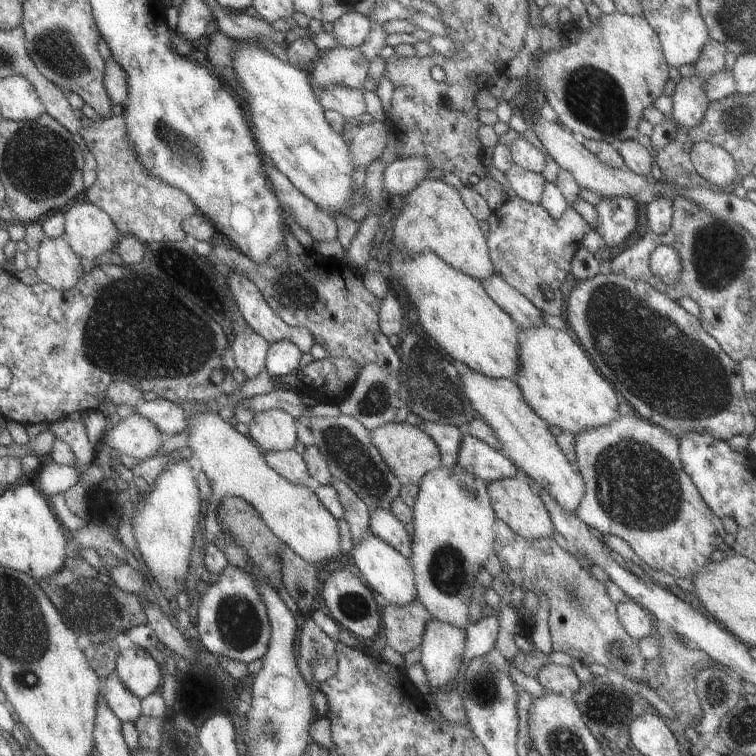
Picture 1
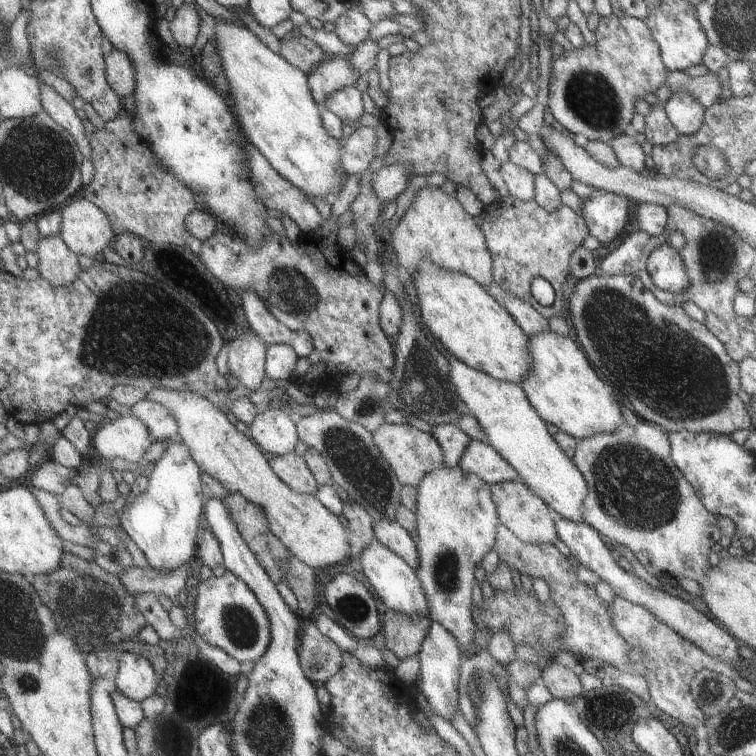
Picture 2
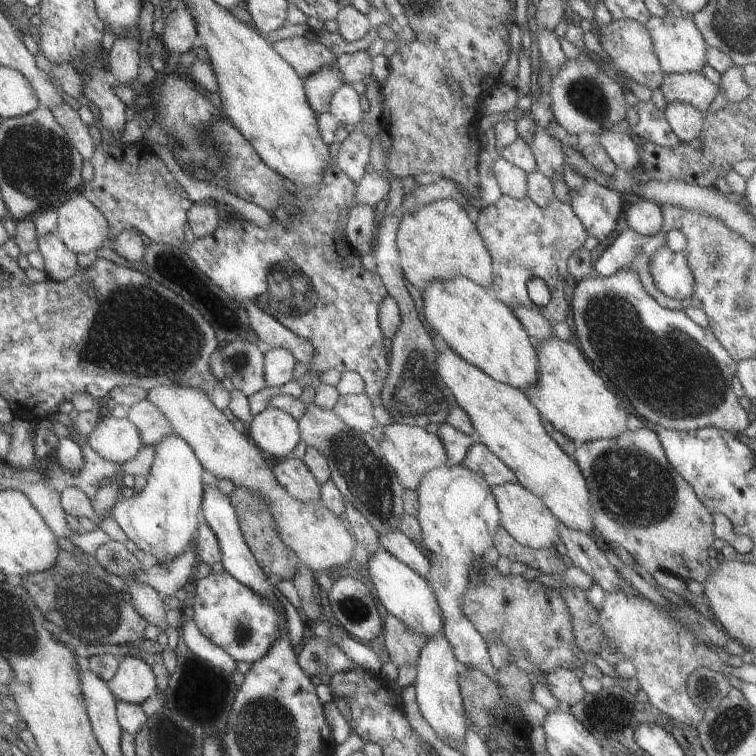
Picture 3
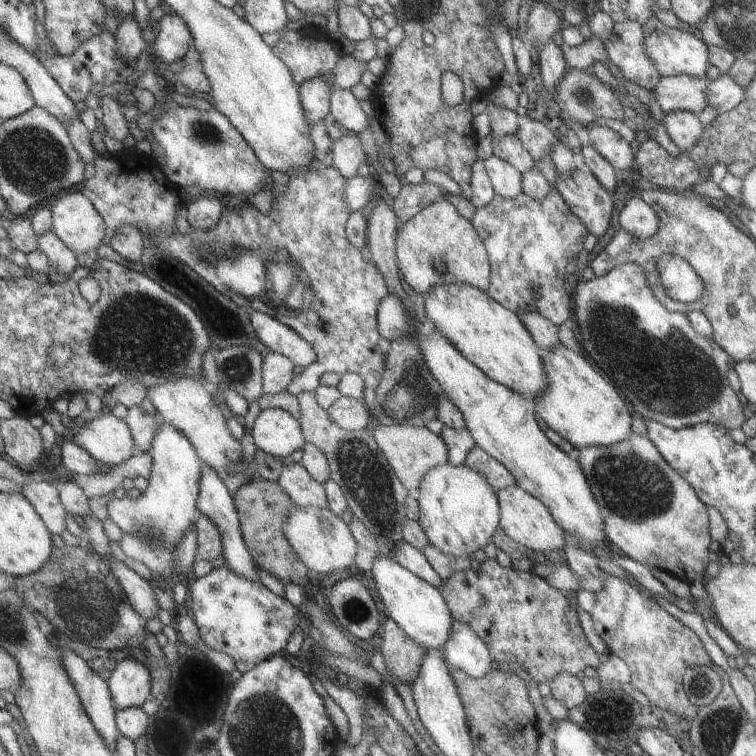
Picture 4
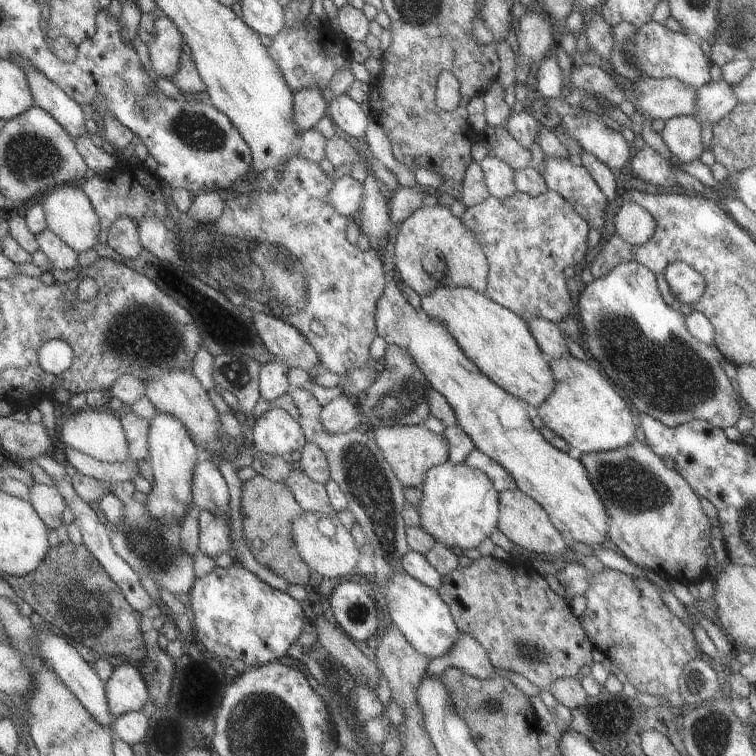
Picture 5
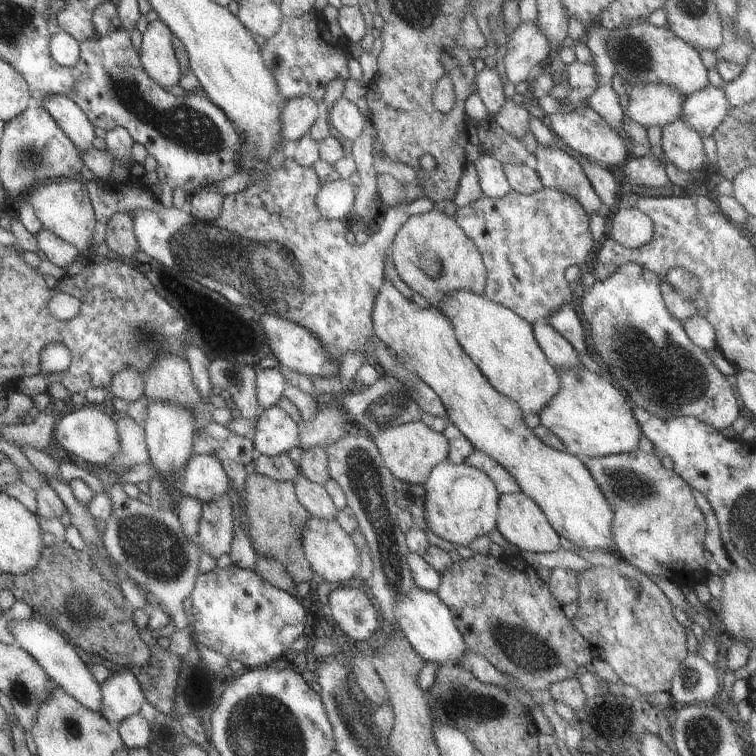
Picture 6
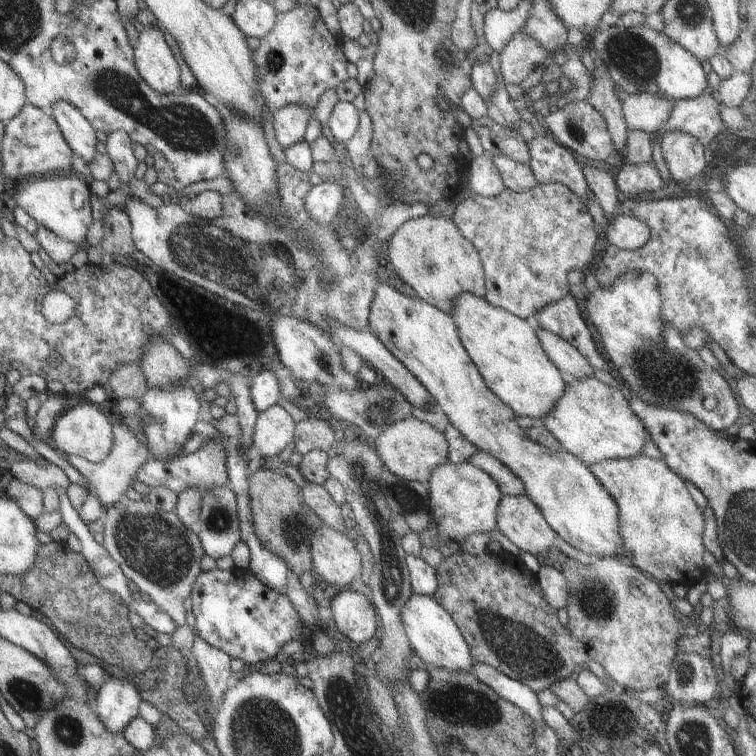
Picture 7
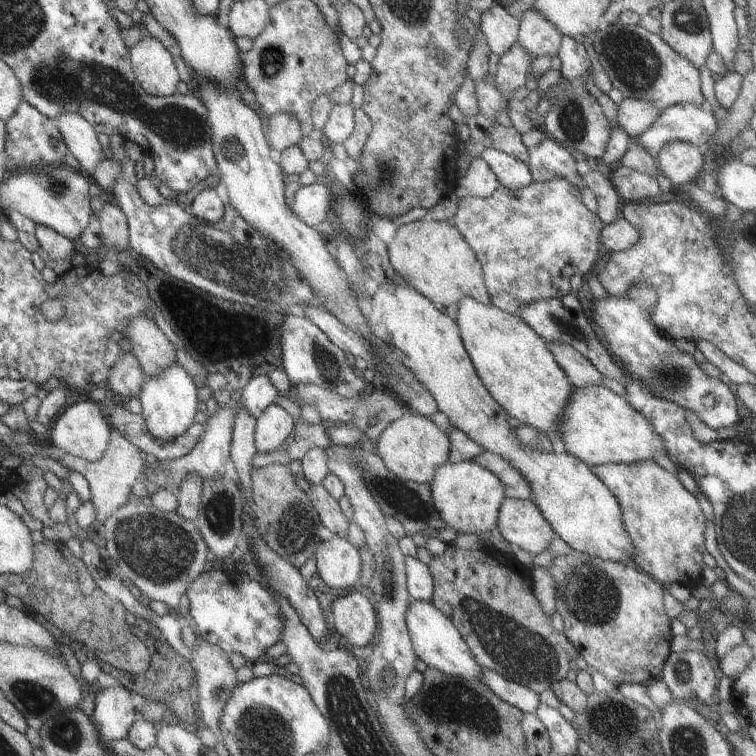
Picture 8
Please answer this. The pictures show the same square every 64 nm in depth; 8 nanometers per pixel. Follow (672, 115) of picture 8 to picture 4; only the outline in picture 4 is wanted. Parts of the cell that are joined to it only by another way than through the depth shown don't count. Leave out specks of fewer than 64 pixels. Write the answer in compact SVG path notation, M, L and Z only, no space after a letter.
M722 72L717 80L709 81L707 88L707 106L716 106L718 114L732 110L746 100L745 88Z

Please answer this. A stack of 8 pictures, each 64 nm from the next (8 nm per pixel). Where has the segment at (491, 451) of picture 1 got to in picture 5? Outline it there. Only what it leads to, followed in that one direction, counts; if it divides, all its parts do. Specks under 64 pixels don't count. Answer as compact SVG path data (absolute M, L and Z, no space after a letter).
M471 450L463 460L464 464L467 464L473 469L482 471L495 486L495 489L501 493L508 489L516 489L517 484L515 478L498 462L493 461L487 454L484 454L481 450Z

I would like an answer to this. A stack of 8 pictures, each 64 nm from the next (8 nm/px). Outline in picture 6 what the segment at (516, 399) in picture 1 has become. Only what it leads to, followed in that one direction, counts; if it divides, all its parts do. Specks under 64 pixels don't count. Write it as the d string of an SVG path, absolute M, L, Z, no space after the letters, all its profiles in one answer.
M386 279L376 295L371 317L374 335L378 336L388 349L396 351L397 358L412 374L436 391L444 403L450 422L456 425L456 428L474 445L475 450L490 455L516 479L521 492L536 502L552 528L562 538L570 540L580 549L592 551L602 548L602 550L606 549L606 552L615 552L611 531L613 510L592 478L588 467L576 455L546 446L534 434L534 431L524 423L526 414L523 410L519 409L516 402L492 388L488 379L464 352L455 337L452 323L444 312L434 306L420 307L410 302L391 283L391 280Z

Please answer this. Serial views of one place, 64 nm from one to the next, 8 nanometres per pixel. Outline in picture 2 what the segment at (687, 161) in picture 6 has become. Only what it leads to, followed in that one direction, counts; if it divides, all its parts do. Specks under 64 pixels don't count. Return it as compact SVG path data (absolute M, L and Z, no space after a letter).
M686 91L674 93L663 106L680 135L694 134L703 123L705 108Z

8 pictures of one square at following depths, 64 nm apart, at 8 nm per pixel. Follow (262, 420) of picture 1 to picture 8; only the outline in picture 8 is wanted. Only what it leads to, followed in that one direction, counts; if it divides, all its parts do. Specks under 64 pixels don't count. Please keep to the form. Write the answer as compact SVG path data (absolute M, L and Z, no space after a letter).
M278 402L272 403L257 418L254 429L255 449L260 453L274 452L292 434L296 421Z

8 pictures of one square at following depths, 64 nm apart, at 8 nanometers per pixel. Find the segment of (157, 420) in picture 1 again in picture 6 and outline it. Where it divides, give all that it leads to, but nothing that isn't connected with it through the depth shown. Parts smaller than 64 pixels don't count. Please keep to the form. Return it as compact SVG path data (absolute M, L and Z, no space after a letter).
M120 414L116 417L117 431L119 434L120 448L118 454L106 464L92 465L83 462L82 459L73 458L68 455L78 467L86 469L97 476L104 484L120 483L117 474L124 469L131 469L131 466L149 461L149 452L145 443L145 430L143 423L134 421L127 414Z

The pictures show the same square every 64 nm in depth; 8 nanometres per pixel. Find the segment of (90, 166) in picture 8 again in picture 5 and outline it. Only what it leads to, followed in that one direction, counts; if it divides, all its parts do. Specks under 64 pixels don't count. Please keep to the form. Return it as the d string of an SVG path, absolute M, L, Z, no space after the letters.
M22 65L21 69L26 74L35 106L51 114L72 138L88 133L84 123L88 114L84 113L75 100L72 100L58 85L41 75L40 71L26 65Z

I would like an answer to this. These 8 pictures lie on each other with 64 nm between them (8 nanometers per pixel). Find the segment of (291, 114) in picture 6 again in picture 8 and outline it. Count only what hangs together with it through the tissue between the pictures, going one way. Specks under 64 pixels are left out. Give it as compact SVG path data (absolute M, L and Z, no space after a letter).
M290 113L272 115L268 124L264 125L264 132L271 148L280 152L289 146L296 145L303 137L301 122Z

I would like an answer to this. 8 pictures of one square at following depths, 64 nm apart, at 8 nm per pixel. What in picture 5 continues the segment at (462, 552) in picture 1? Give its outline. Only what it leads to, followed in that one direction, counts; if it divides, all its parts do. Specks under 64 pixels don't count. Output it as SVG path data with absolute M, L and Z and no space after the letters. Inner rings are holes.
M450 461L434 465L428 469L420 486L419 524L435 540L446 548L460 547L462 550L476 548L480 542L490 536L499 521L499 492L490 479L478 469L473 469L463 462L452 464ZM460 632L455 645L446 654L431 659L425 673L427 677L433 677L448 667L457 668L479 679L491 677L495 672L487 650L472 635Z

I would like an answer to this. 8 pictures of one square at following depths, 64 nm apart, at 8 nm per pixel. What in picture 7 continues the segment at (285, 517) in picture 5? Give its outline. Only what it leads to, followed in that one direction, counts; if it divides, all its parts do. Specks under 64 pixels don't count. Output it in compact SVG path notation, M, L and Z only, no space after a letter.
M260 468L249 473L247 483L253 527L262 546L283 558L300 578L301 574L311 570L310 541L323 522L304 504L299 486L289 476Z

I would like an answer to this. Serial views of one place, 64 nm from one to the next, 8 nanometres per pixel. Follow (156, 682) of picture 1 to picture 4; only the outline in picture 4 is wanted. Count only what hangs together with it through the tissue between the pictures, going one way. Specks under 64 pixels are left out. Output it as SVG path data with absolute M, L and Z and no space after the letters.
M132 657L122 660L114 667L107 683L116 709L141 707L152 695L150 669Z

